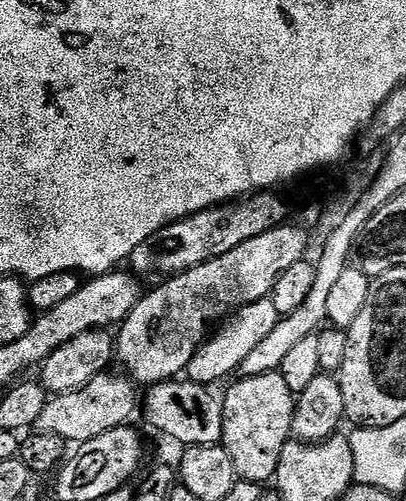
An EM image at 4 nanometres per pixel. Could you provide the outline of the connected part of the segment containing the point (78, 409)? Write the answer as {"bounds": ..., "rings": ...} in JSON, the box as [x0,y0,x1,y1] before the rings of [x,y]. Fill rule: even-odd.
{"bounds":[37,370,137,446],"rings":[[[111,370],[103,372],[85,386],[81,386],[72,392],[60,392],[52,395],[44,409],[41,410],[41,416],[37,423],[38,431],[57,434],[61,439],[78,446],[89,442],[93,438],[101,438],[101,434],[109,434],[109,430],[124,427],[130,421],[127,419],[135,412],[135,391],[137,391],[137,385],[130,376],[126,374],[114,376],[113,372]]]}

